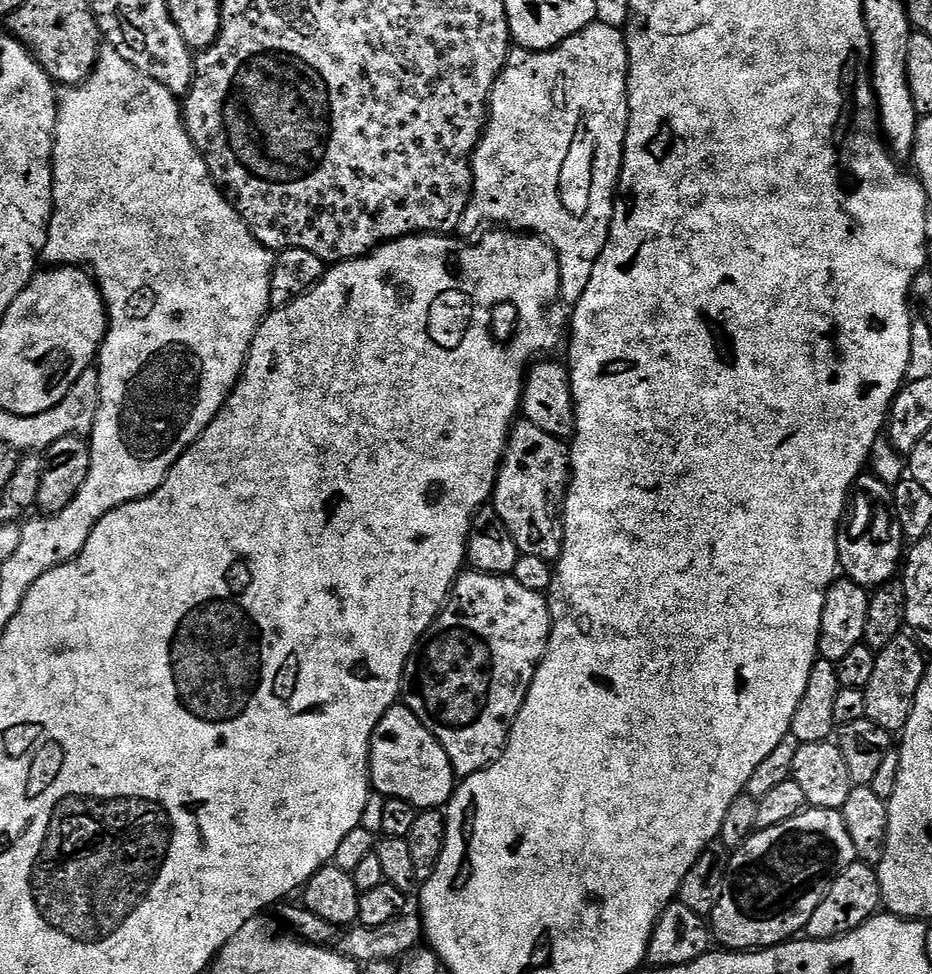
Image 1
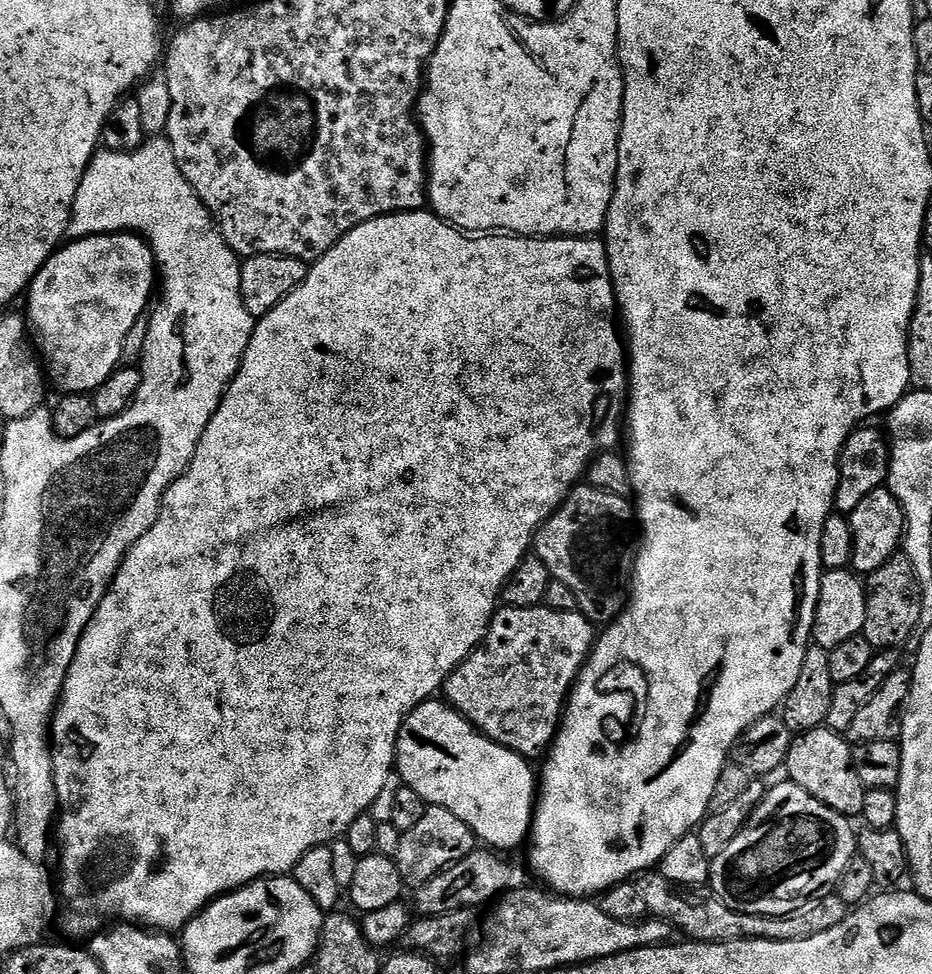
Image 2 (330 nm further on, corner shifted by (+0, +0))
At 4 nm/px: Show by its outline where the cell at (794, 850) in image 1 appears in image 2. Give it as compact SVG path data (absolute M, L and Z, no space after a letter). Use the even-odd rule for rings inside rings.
M785 782L777 786L769 787L766 798L754 810L754 814L746 822L744 829L726 846L726 850L718 858L718 872L728 879L728 888L740 900L749 900L751 911L761 913L765 916L789 916L792 912L797 912L800 908L808 907L809 903L817 896L835 889L842 878L842 870L850 866L850 862L858 854L858 832L852 829L853 821L849 817L843 816L841 812L836 812L830 806L826 806L816 796L812 796L802 786L791 782Z

